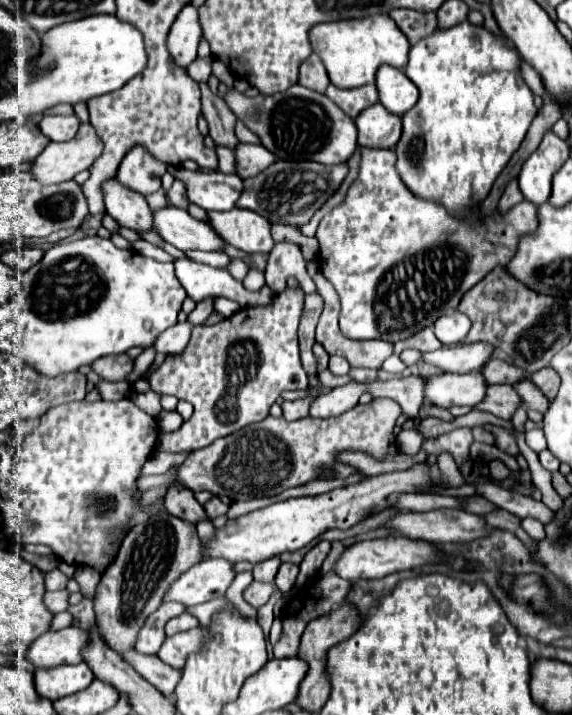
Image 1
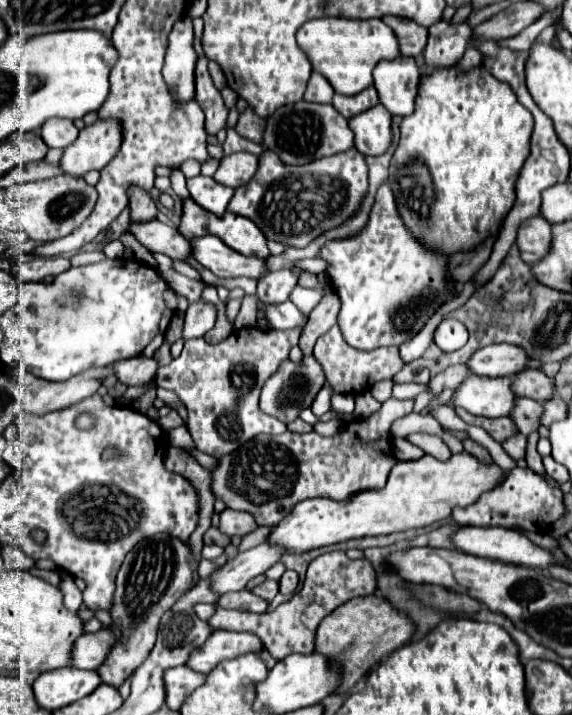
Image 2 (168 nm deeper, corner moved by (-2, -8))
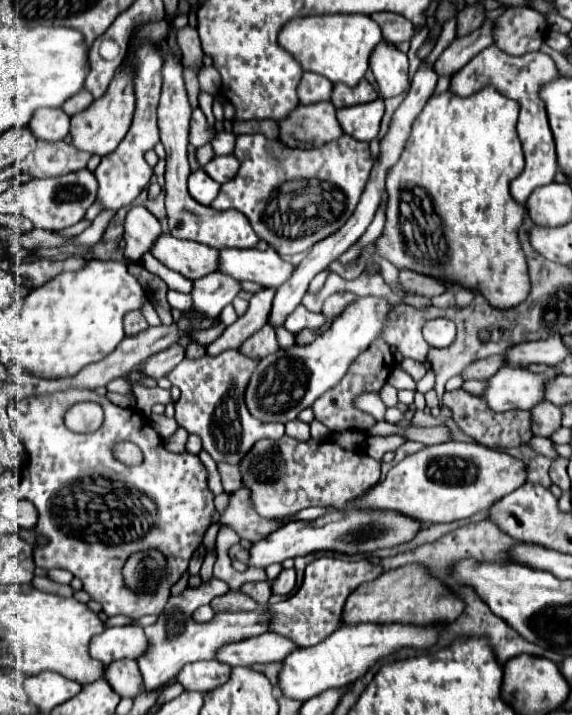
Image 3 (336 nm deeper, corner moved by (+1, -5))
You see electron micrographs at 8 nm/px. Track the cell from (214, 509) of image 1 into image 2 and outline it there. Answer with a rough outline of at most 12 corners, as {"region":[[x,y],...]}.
{"region":[[225,508],[219,530],[227,536],[255,530],[253,516]]}

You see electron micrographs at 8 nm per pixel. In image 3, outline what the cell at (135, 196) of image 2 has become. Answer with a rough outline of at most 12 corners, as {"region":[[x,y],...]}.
{"region":[[146,207],[128,211],[124,229],[126,257],[140,261],[162,235]]}

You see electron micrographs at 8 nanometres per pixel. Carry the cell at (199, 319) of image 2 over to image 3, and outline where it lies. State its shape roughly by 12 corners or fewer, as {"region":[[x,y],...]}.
{"region":[[220,271],[194,281],[194,309],[218,319],[242,291]]}

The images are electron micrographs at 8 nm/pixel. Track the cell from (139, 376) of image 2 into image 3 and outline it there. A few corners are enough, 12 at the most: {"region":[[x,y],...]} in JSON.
{"region":[[180,343],[146,359],[140,369],[150,377],[166,377],[184,359]]}

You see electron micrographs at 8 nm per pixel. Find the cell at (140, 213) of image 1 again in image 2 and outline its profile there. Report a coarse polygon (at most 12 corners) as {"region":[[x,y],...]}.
{"region":[[159,220],[129,232],[151,252],[175,260],[191,254],[185,236]]}

